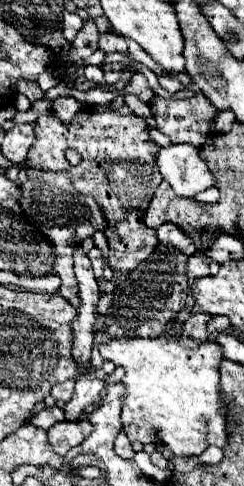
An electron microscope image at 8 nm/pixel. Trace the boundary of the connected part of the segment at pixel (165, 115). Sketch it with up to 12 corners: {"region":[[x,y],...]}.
{"region":[[201,91],[155,97],[149,107],[161,133],[195,147],[217,115]]}

